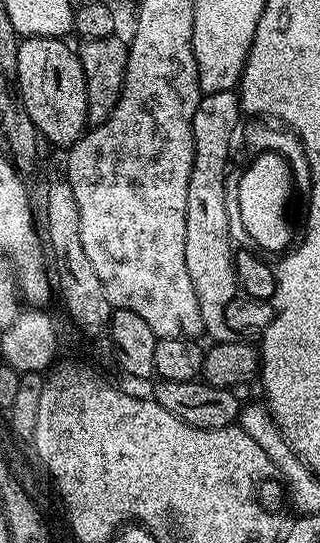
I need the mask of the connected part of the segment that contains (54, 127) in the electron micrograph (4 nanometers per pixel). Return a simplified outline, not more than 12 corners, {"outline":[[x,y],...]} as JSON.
{"outline":[[74,46],[17,49],[19,92],[40,136],[69,149],[88,130]]}

